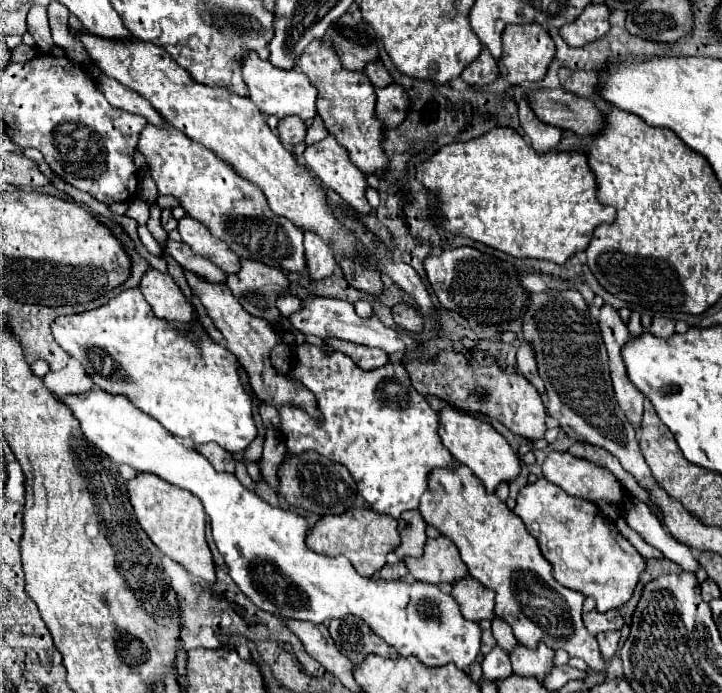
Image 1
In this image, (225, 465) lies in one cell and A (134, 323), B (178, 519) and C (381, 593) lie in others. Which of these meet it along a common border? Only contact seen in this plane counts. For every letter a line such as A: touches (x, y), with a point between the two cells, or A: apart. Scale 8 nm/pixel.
A: touches (219, 445)
B: apart
C: touches (212, 464)

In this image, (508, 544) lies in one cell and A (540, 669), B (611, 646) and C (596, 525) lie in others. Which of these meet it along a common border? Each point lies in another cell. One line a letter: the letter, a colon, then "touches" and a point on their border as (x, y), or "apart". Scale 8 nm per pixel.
A: touches (536, 647)
B: touches (599, 648)
C: touches (546, 558)

